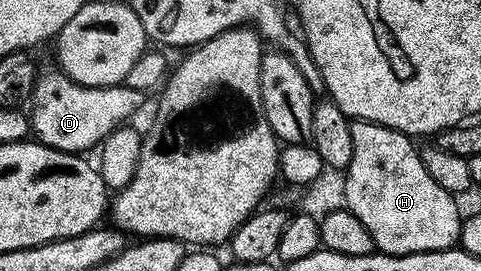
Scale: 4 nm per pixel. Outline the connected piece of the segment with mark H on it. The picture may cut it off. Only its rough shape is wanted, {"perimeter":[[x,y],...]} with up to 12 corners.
{"perimeter":[[350,121],[345,206],[382,254],[452,250],[458,199],[414,139]]}

